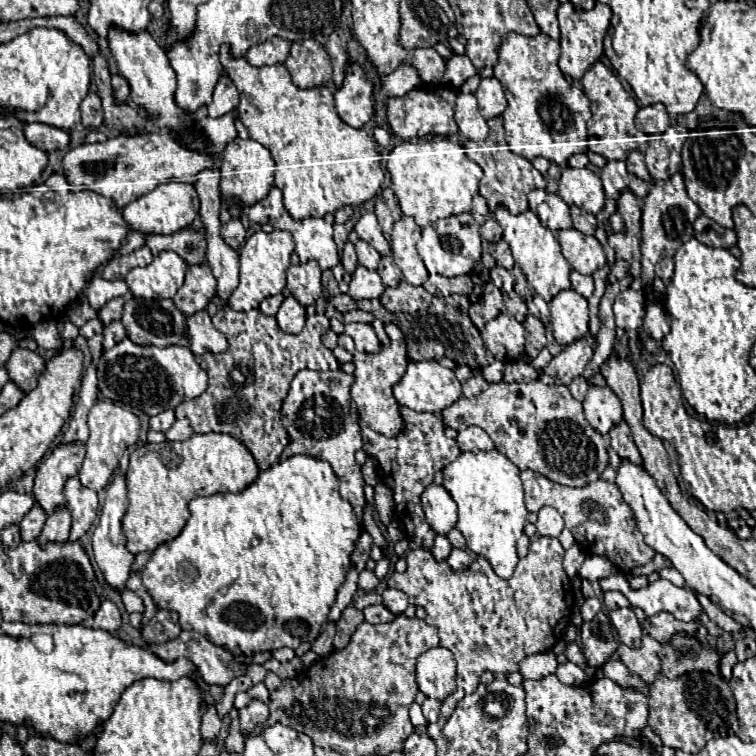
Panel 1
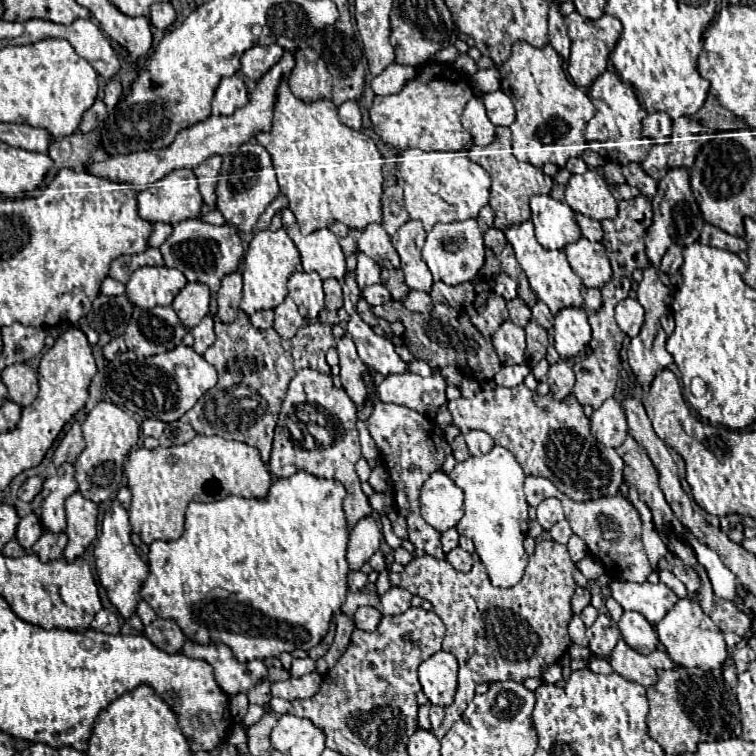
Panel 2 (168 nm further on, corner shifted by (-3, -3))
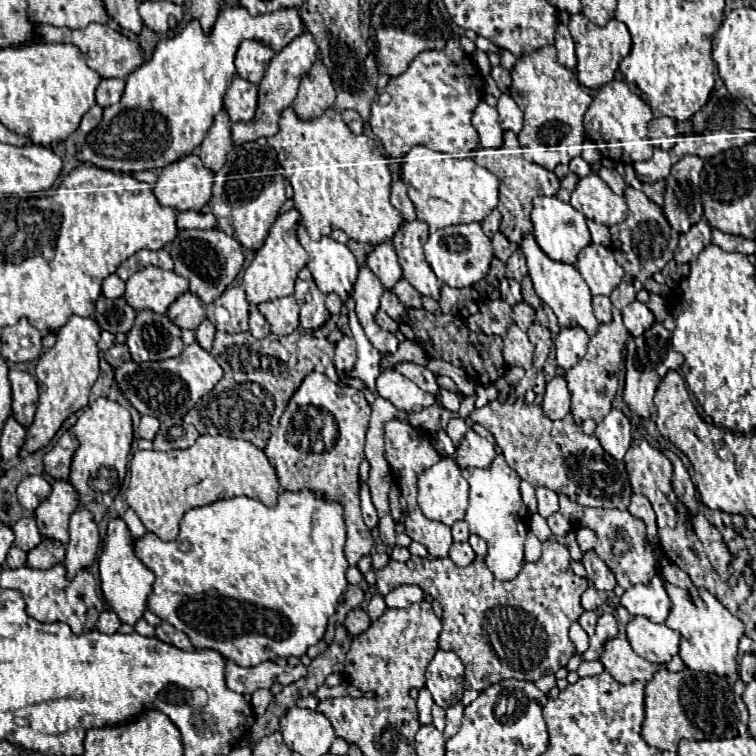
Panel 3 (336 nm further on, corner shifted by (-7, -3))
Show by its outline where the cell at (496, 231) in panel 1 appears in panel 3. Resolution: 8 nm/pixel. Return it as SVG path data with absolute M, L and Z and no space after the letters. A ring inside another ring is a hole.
M495 233L491 241L493 241L493 243L491 243L491 247L493 247L494 256L497 259L501 259L501 261L507 261L507 259L509 259L509 255L511 255L511 247L509 247L507 237L505 237L505 235L501 235L501 233Z

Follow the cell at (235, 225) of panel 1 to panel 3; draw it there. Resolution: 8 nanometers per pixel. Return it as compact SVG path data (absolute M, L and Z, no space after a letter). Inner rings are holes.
M185 229L179 231L175 241L167 245L167 251L173 257L175 273L185 277L191 283L191 291L203 299L203 303L213 303L217 297L223 295L223 291L231 285L231 281L237 277L241 265L243 265L243 247L233 237L225 235L221 229Z

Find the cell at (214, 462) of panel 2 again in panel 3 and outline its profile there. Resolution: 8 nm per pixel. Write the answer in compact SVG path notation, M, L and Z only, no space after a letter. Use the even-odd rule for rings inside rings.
M201 435L197 443L189 449L173 449L173 451L137 451L129 463L129 489L127 489L127 503L137 513L141 523L147 531L155 533L163 541L175 541L179 535L179 523L183 515L193 509L201 507L219 499L245 495L249 499L257 499L267 507L275 507L277 495L279 495L279 479L275 475L275 469L269 465L267 455L243 439L231 439L231 437L211 437Z

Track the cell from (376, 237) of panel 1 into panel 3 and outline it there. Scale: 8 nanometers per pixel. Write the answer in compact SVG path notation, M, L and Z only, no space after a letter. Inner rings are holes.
M383 241L367 253L367 267L381 279L385 289L391 289L391 285L401 279L401 265L391 241Z

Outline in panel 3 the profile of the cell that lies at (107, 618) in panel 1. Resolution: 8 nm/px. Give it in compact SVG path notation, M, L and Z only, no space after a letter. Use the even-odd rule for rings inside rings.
M103 611L103 613L99 615L97 629L99 629L101 633L115 633L119 627L121 627L121 621L119 621L119 617L117 617L113 611Z

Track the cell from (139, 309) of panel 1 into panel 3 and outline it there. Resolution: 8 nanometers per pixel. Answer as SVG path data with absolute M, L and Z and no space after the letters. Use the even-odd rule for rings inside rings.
M145 309L137 313L135 325L127 333L127 347L131 359L143 363L175 357L185 345L181 341L181 329L167 315Z

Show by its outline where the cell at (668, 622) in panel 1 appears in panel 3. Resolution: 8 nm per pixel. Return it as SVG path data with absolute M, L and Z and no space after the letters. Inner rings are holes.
M667 583L667 593L671 597L671 613L665 625L681 635L679 657L691 671L707 671L715 675L737 673L737 643L743 637L743 623L733 617L709 591L693 589L685 591Z

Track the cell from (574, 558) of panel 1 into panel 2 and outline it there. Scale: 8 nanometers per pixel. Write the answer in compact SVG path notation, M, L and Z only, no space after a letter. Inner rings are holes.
M571 535L571 539L569 539L567 547L569 547L571 559L573 559L575 563L577 563L577 561L581 561L581 559L587 555L587 545L585 545L585 541L583 541L581 537L577 537L577 535Z

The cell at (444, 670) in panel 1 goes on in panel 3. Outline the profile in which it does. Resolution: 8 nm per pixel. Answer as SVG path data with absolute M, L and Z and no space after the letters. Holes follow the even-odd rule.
M437 651L431 663L427 665L427 681L425 687L431 691L433 701L449 709L451 705L459 703L465 691L465 679L463 679L463 663L453 651Z

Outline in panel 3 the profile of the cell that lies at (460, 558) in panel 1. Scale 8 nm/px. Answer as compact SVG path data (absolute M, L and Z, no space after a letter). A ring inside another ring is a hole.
M453 543L451 551L449 551L449 559L457 567L467 567L475 559L475 553L473 553L473 549L471 549L469 543Z

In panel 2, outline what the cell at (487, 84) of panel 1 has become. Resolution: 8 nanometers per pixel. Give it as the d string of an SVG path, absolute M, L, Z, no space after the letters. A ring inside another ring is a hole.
M493 91L483 95L483 103L487 109L487 115L493 125L505 125L509 127L515 121L515 107L513 101L503 91Z

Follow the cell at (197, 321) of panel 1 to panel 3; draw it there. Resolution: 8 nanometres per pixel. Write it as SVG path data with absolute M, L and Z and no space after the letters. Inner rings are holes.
M205 319L199 327L197 327L197 343L205 349L205 351L209 351L211 349L211 343L213 343L213 337L215 337L215 325L209 321L209 319Z

